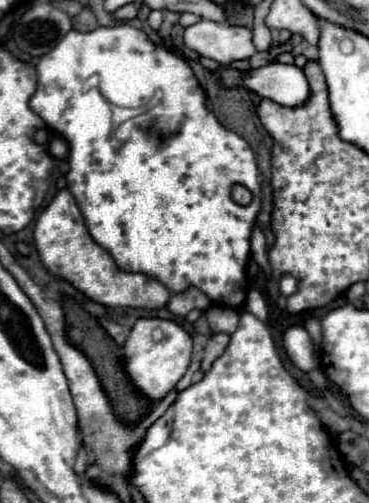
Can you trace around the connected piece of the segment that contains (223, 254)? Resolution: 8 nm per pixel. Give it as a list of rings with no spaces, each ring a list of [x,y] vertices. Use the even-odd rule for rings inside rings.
[[[124,23],[124,25],[114,25],[114,27],[98,27],[88,33],[72,29],[68,35],[64,35],[64,39],[48,55],[42,55],[36,65],[38,85],[36,95],[30,99],[30,107],[36,113],[40,113],[44,123],[50,129],[58,131],[58,135],[64,137],[66,143],[70,145],[70,155],[68,155],[70,173],[66,175],[68,189],[74,195],[74,199],[78,201],[78,207],[84,215],[84,221],[86,221],[86,227],[88,227],[92,239],[96,239],[96,243],[100,243],[114,257],[116,265],[122,271],[150,275],[154,279],[158,279],[160,283],[164,283],[164,287],[170,293],[184,293],[188,287],[196,287],[212,303],[224,305],[230,309],[238,309],[246,301],[246,263],[250,259],[250,237],[252,237],[256,215],[260,211],[260,197],[258,197],[260,185],[258,185],[256,157],[254,157],[250,145],[240,135],[226,129],[214,117],[214,113],[206,107],[206,91],[202,89],[200,81],[196,79],[192,67],[180,55],[176,55],[164,47],[154,45],[142,29],[130,29],[130,27],[132,25]],[[112,105],[120,105],[120,107],[128,107],[128,109],[142,109],[144,113],[118,125],[118,127],[112,127]],[[236,183],[246,185],[252,191],[252,195],[254,195],[252,205],[242,207],[232,201],[232,187]]]

